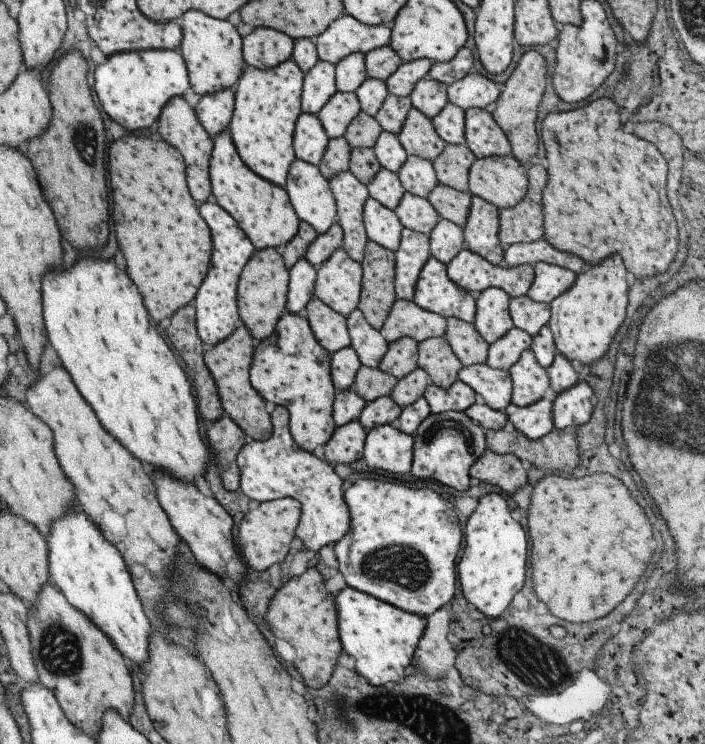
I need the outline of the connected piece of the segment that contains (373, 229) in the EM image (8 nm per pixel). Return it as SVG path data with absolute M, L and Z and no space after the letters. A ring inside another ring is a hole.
M369 196L364 203L363 215L369 240L396 252L401 243L404 226L395 211Z

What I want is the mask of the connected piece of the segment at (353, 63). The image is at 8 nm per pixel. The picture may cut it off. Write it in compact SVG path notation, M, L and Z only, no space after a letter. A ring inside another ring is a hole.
M352 53L335 64L337 90L355 92L368 78L365 55Z

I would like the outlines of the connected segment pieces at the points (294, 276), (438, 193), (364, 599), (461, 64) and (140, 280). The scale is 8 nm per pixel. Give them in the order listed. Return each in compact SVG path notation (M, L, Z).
M302 257L289 268L289 289L287 292L288 313L303 314L310 299L315 296L317 267Z
M438 182L427 199L440 218L464 227L471 207L471 195L469 191L462 192Z
M346 587L335 596L339 637L344 652L355 660L355 669L367 684L386 684L404 678L406 668L424 634L427 618L395 607L354 587Z
M463 46L449 61L434 62L428 76L449 86L465 77L472 70L472 66L474 66L472 51Z
M149 132L142 136L126 134L120 140L114 140L108 150L108 172L112 188L112 212L114 212L114 230L118 236L120 250L126 258L128 276L138 284L144 304L150 316L160 322L171 316L183 306L195 299L198 288L209 271L213 242L211 230L200 216L194 198L186 186L186 166L180 152L164 139L151 140Z

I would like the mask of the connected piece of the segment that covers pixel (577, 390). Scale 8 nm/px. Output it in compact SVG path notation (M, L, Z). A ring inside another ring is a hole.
M582 380L555 395L552 400L555 428L562 430L566 426L586 424L591 419L595 400L594 389Z

